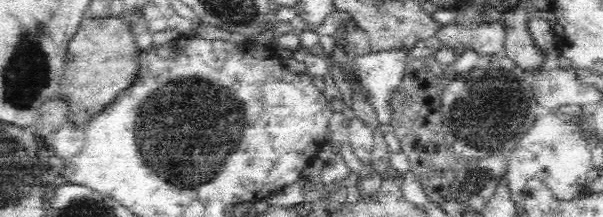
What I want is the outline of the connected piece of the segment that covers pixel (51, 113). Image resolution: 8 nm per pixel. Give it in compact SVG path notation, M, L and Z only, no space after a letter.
M128 17L84 20L68 46L68 64L60 82L60 92L64 96L40 106L36 132L40 136L54 134L68 122L85 127L92 118L112 105L120 92L132 86L139 71L140 54Z

